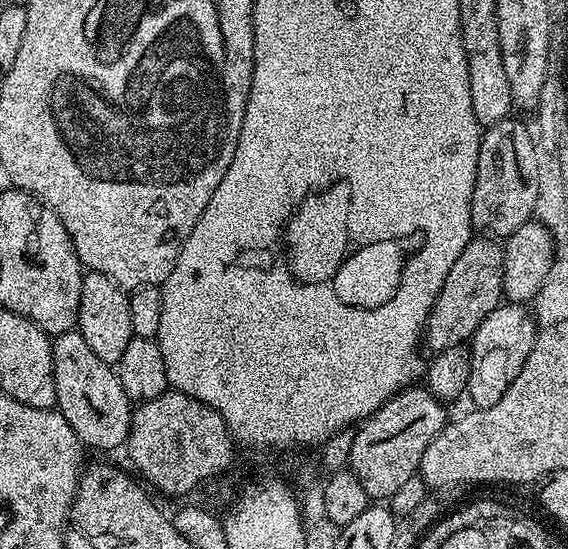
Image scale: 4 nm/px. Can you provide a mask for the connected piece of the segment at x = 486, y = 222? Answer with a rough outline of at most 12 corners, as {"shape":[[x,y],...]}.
{"shape":[[509,118],[480,137],[473,229],[507,238],[533,219],[541,157]]}

